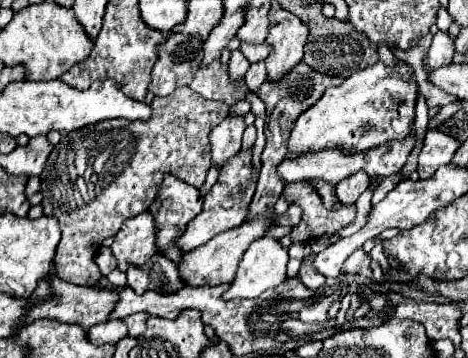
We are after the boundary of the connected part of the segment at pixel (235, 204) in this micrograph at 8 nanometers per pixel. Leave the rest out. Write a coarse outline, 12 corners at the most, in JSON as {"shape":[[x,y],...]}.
{"shape":[[251,149],[219,171],[203,211],[177,245],[183,253],[243,225],[259,175]]}

